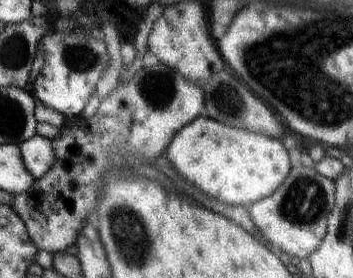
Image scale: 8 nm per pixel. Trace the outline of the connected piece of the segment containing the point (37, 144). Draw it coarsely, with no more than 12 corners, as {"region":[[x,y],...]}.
{"region":[[39,134],[20,145],[33,179],[55,163],[50,139]]}

